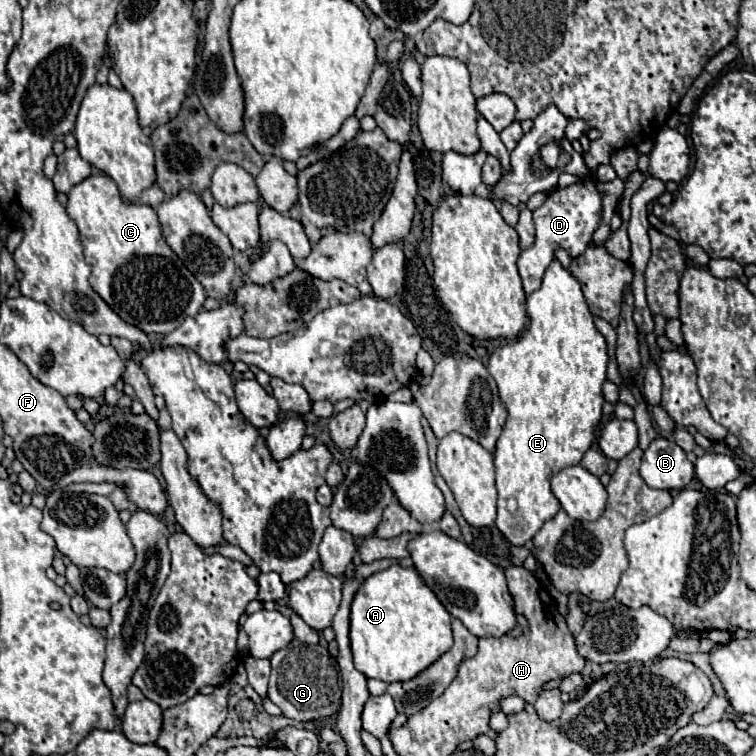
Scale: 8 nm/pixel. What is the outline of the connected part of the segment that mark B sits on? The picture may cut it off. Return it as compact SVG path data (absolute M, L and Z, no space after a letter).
M660 436L644 452L640 476L650 488L680 490L694 478L694 464L676 442Z

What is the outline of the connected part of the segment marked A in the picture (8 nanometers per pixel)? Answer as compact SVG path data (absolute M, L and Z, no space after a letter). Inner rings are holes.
M390 566L368 576L352 602L350 644L354 666L366 678L406 682L426 670L452 646L452 616L414 566Z

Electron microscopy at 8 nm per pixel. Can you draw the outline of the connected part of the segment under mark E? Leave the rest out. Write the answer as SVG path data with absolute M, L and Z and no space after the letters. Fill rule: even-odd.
M558 260L546 268L540 290L528 296L528 318L530 326L524 336L494 350L488 364L488 372L498 384L500 402L508 410L506 424L494 450L498 488L496 526L514 546L524 546L528 540L532 540L542 524L554 518L560 510L558 498L550 492L550 478L554 472L578 464L584 452L592 446L602 420L602 384L606 380L608 366L606 340L594 326L580 284L570 270L562 268Z

